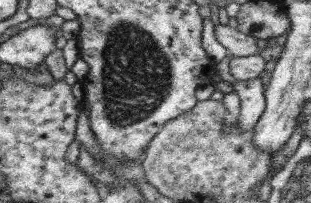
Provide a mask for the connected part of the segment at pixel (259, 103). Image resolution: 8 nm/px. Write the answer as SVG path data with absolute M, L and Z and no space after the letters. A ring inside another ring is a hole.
M260 76L238 81L234 87L242 98L242 115L238 128L244 132L253 131L267 110L266 81Z

